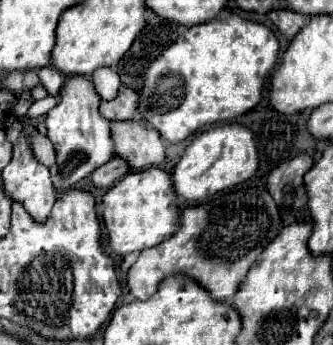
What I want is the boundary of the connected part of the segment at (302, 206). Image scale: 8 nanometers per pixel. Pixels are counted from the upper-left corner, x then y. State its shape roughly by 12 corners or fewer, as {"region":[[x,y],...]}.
{"region":[[308,152],[268,176],[284,224],[310,218],[304,174]]}

